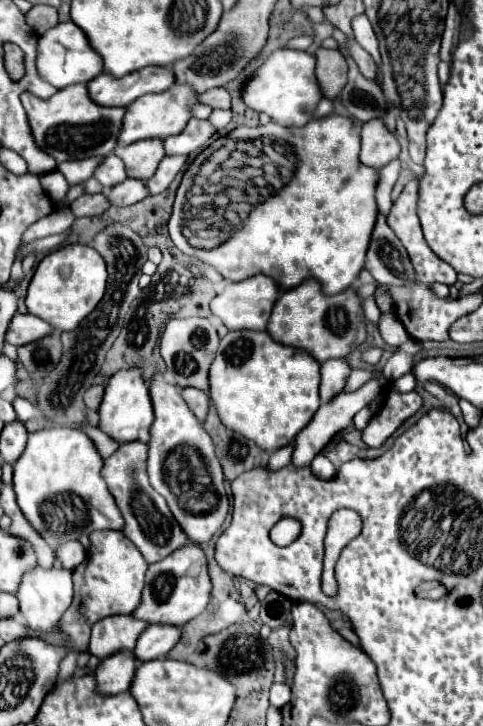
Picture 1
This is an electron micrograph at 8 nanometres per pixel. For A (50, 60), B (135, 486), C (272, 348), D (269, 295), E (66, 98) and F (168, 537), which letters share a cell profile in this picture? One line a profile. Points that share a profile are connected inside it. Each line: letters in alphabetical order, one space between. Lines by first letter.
A
B F
C
D
E

